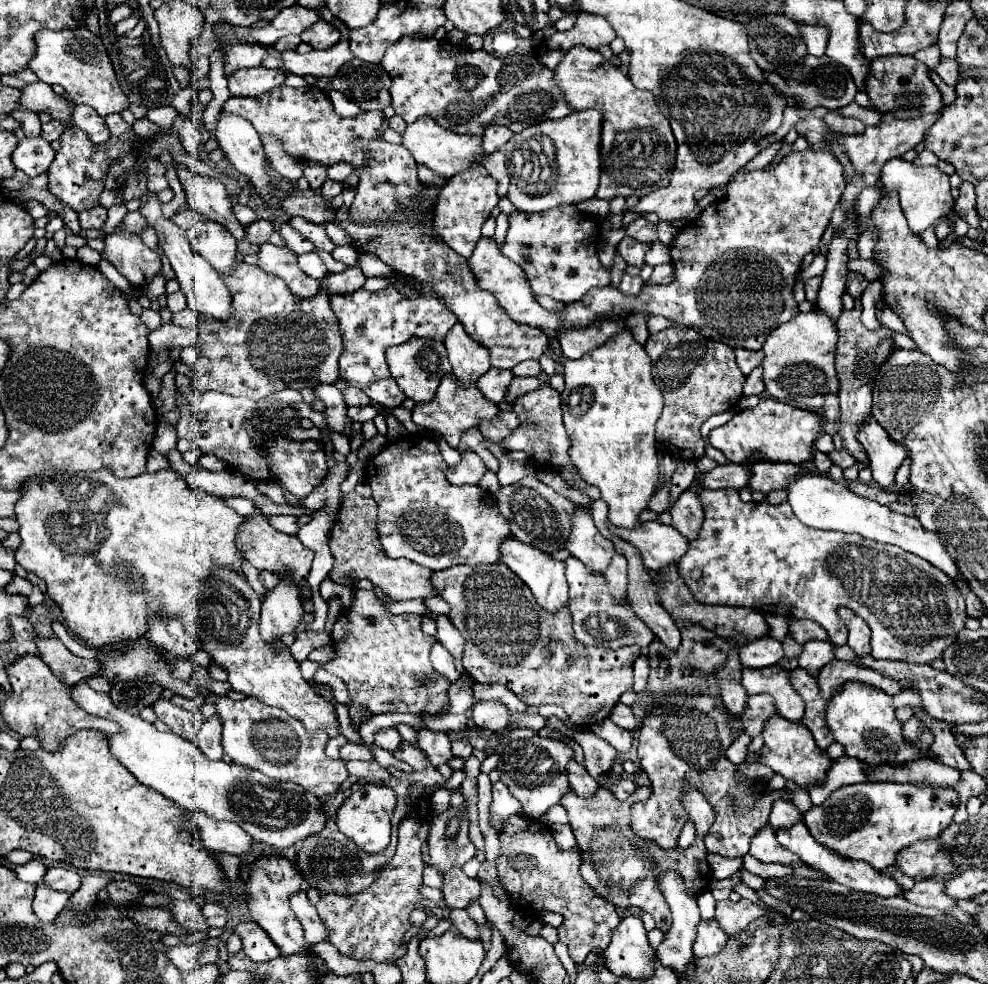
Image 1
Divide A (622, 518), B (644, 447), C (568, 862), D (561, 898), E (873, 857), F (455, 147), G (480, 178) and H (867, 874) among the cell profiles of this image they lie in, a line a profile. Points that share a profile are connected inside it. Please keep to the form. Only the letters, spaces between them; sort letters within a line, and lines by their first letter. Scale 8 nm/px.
A B
C D
E
F
G
H

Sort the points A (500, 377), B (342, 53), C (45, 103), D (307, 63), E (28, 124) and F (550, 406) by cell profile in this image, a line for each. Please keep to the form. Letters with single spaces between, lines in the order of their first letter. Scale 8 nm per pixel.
A
B D
C
E
F

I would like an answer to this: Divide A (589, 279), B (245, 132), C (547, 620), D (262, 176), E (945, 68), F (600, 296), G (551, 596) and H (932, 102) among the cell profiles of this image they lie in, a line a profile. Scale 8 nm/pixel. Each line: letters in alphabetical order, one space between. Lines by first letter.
A
B D
C
E
F
G
H

